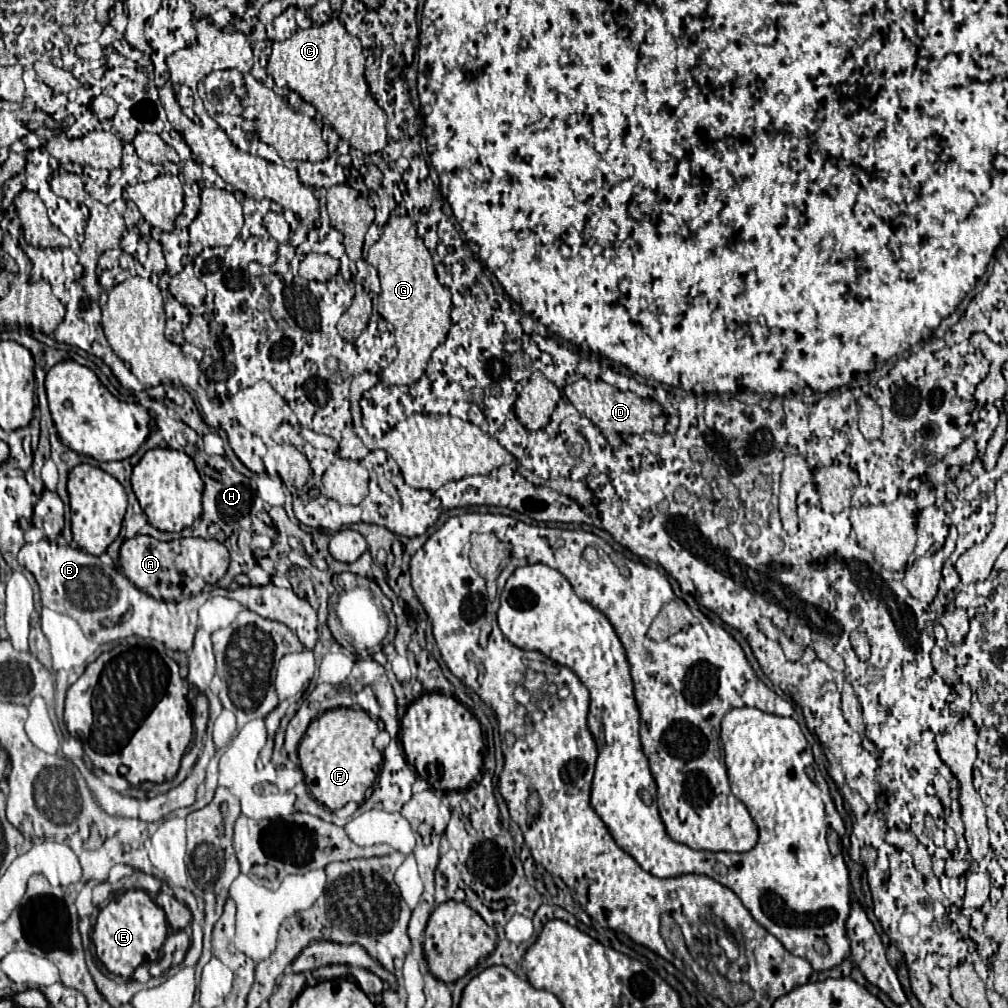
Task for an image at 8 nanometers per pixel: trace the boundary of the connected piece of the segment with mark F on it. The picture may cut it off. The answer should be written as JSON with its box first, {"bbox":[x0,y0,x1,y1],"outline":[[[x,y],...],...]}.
{"bbox":[299,709,383,811],"outline":[[[331,709],[317,717],[305,731],[299,743],[299,763],[305,775],[305,785],[313,797],[327,809],[335,811],[349,801],[363,803],[383,767],[383,755],[373,745],[379,729],[363,709]]]}

